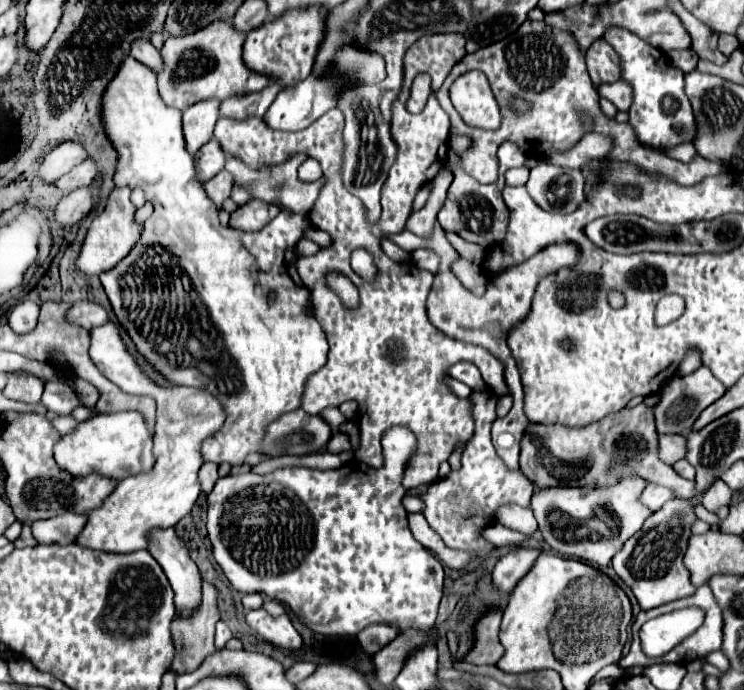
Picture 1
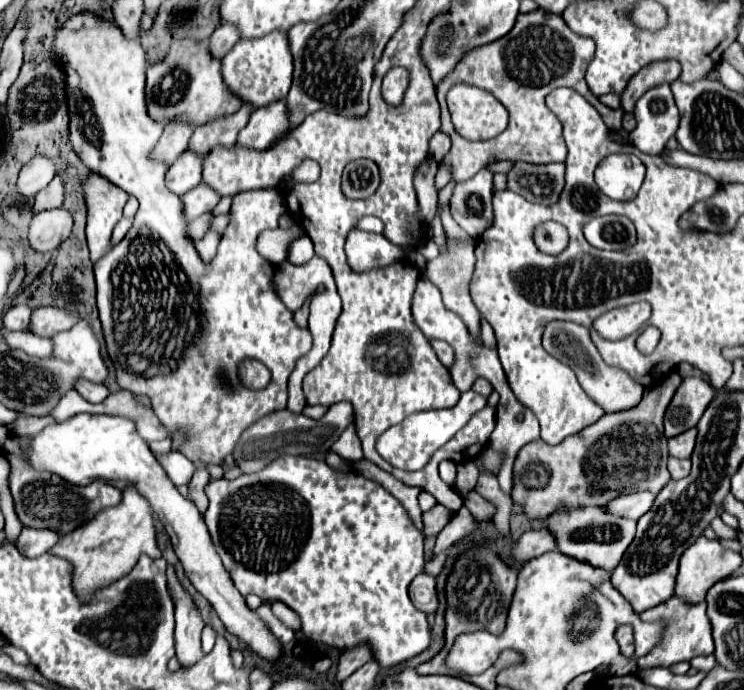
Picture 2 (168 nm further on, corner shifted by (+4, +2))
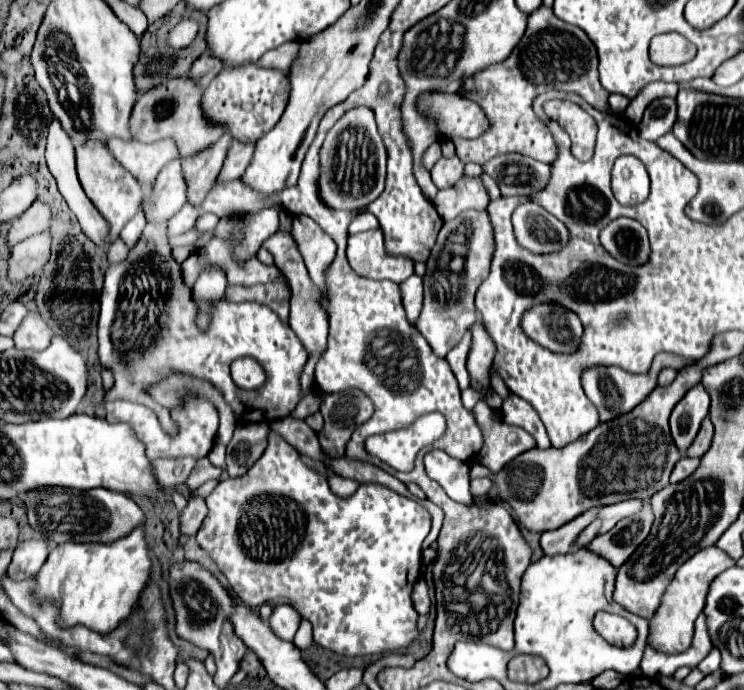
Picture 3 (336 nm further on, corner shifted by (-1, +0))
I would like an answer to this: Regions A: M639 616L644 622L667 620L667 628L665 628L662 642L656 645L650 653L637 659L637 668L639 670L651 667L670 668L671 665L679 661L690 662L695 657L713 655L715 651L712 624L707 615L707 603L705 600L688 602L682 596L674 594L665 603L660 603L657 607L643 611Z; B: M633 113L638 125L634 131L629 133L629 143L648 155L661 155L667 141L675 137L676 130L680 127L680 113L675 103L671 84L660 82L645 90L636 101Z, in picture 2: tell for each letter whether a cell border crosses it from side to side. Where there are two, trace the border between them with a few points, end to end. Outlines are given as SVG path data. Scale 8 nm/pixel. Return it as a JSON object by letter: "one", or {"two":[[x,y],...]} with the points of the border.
{"A":"one","B":"one"}

